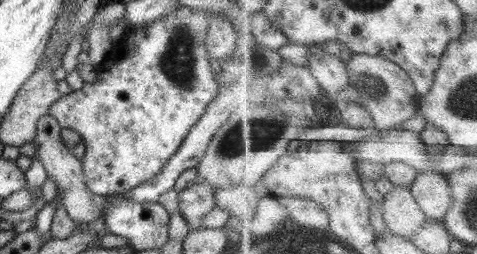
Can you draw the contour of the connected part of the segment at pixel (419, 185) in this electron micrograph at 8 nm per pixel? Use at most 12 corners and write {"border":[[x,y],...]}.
{"border":[[420,173],[410,187],[429,218],[454,206],[450,177]]}

